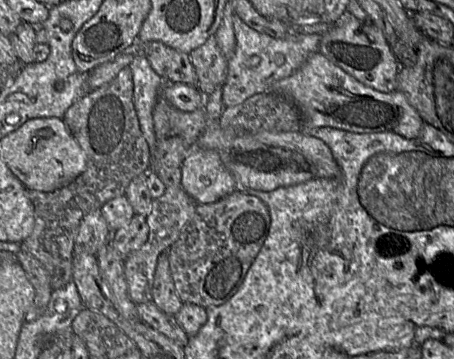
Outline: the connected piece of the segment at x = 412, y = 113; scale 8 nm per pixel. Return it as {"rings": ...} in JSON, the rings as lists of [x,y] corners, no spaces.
{"rings":[[[320,51],[306,59],[292,75],[275,82],[270,92],[290,99],[299,109],[304,124],[331,127],[353,133],[393,132],[406,139],[417,138],[423,120],[398,90],[380,92],[359,82],[332,63]]]}

